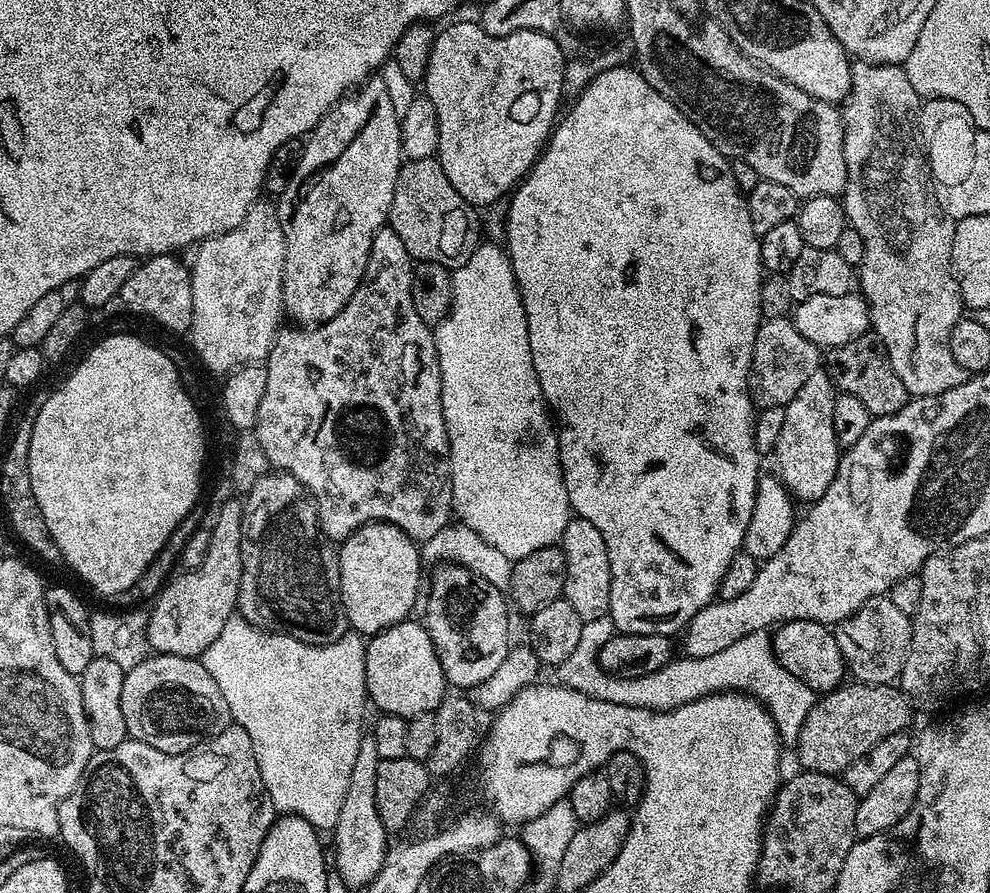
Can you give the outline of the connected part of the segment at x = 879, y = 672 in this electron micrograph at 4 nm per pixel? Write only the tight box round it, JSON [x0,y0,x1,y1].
[834,598,912,686]

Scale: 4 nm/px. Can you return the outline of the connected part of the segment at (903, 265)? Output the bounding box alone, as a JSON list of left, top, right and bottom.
[856,220,966,397]

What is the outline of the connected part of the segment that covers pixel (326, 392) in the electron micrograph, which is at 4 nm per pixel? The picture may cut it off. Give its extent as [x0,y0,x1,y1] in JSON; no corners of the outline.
[254,227,454,542]

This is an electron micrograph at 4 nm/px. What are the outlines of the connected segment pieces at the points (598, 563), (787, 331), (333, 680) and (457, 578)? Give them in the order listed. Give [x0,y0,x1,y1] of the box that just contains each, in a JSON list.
[[558,519,610,622],[748,316,822,409],[202,618,366,830],[426,568,509,690]]

